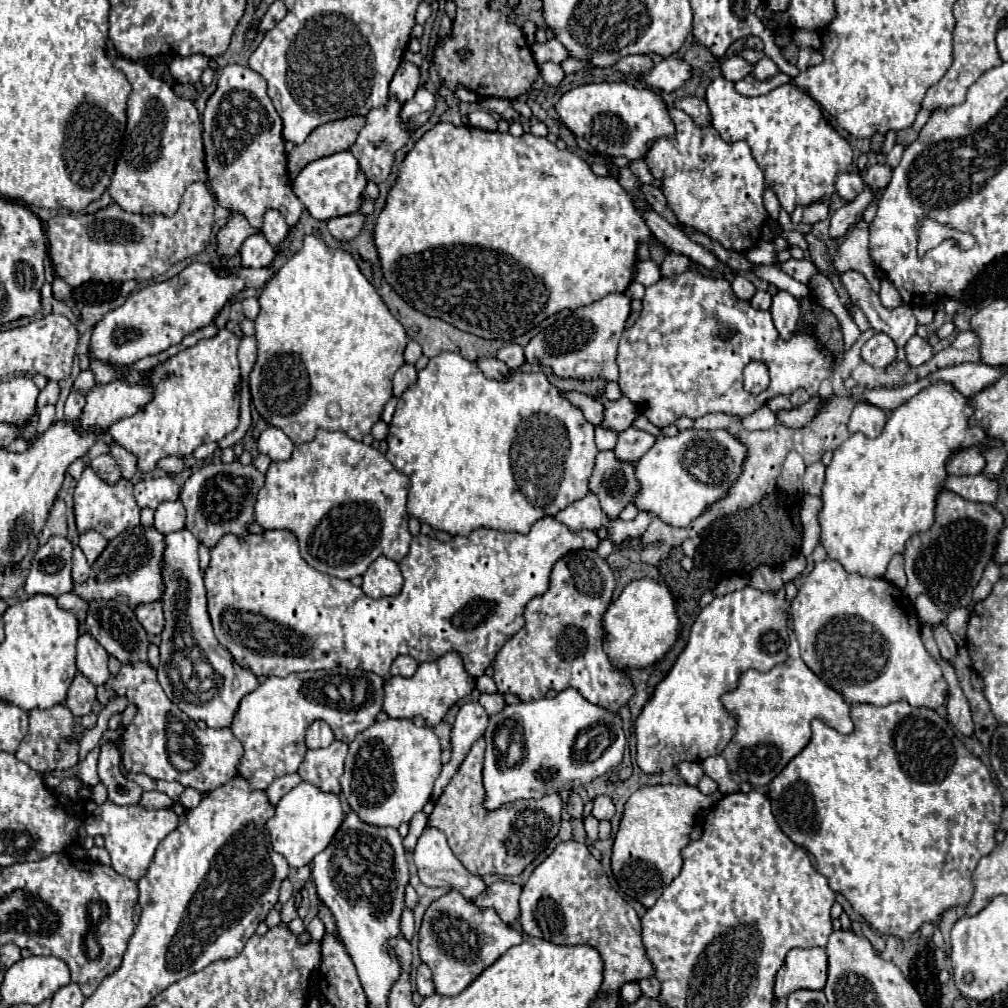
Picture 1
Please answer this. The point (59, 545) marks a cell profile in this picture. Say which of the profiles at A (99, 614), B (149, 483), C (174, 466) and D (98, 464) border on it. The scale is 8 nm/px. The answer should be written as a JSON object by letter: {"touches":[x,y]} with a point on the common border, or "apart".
{"A":"apart","B":"apart","C":"apart","D":"apart"}

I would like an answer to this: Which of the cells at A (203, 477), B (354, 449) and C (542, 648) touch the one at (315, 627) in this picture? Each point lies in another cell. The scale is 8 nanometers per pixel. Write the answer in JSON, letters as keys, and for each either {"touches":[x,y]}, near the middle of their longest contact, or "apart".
{"A":{"touches":[225,535]},"B":{"touches":[303,558]},"C":{"touches":[537,595]}}

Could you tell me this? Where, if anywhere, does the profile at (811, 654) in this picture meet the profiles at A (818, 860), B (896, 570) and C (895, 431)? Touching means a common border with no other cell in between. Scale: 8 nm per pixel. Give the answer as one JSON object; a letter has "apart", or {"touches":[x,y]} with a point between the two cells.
{"A":{"touches":[894,702]},"B":{"touches":[891,583]},"C":{"touches":[852,572]}}

